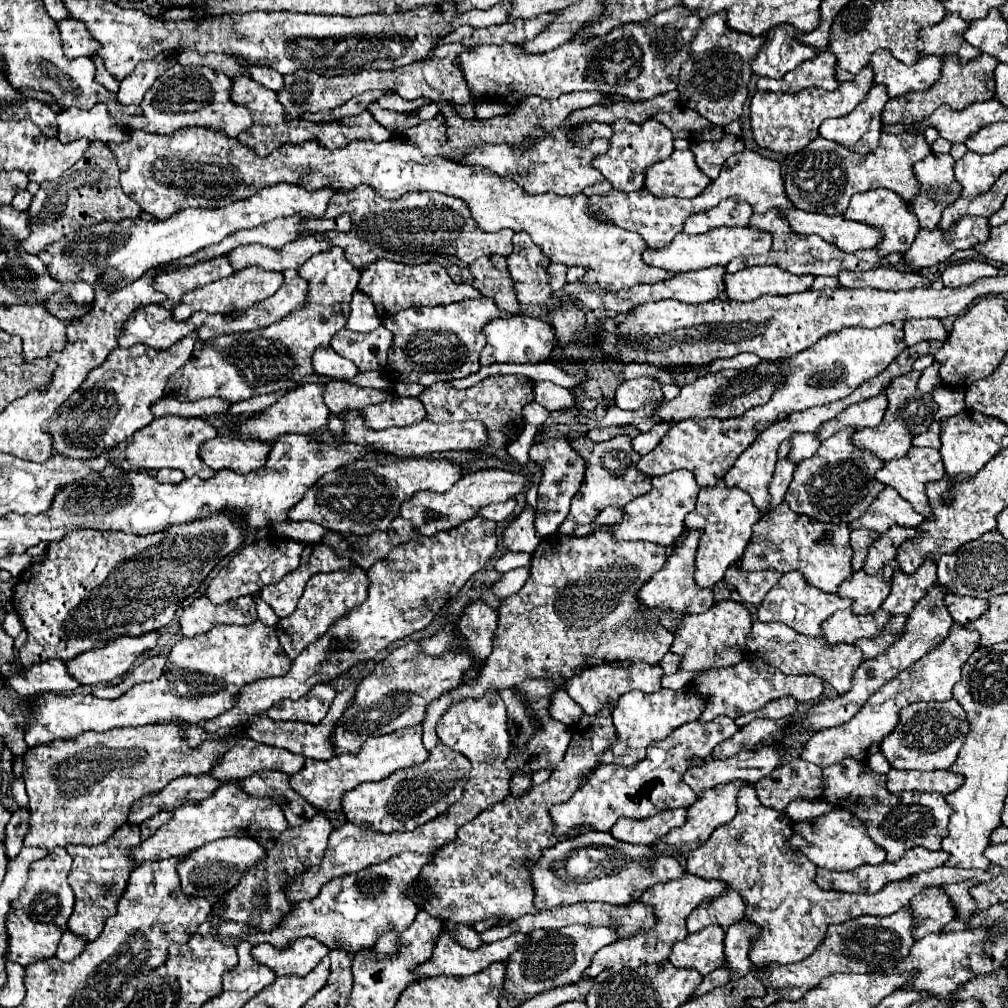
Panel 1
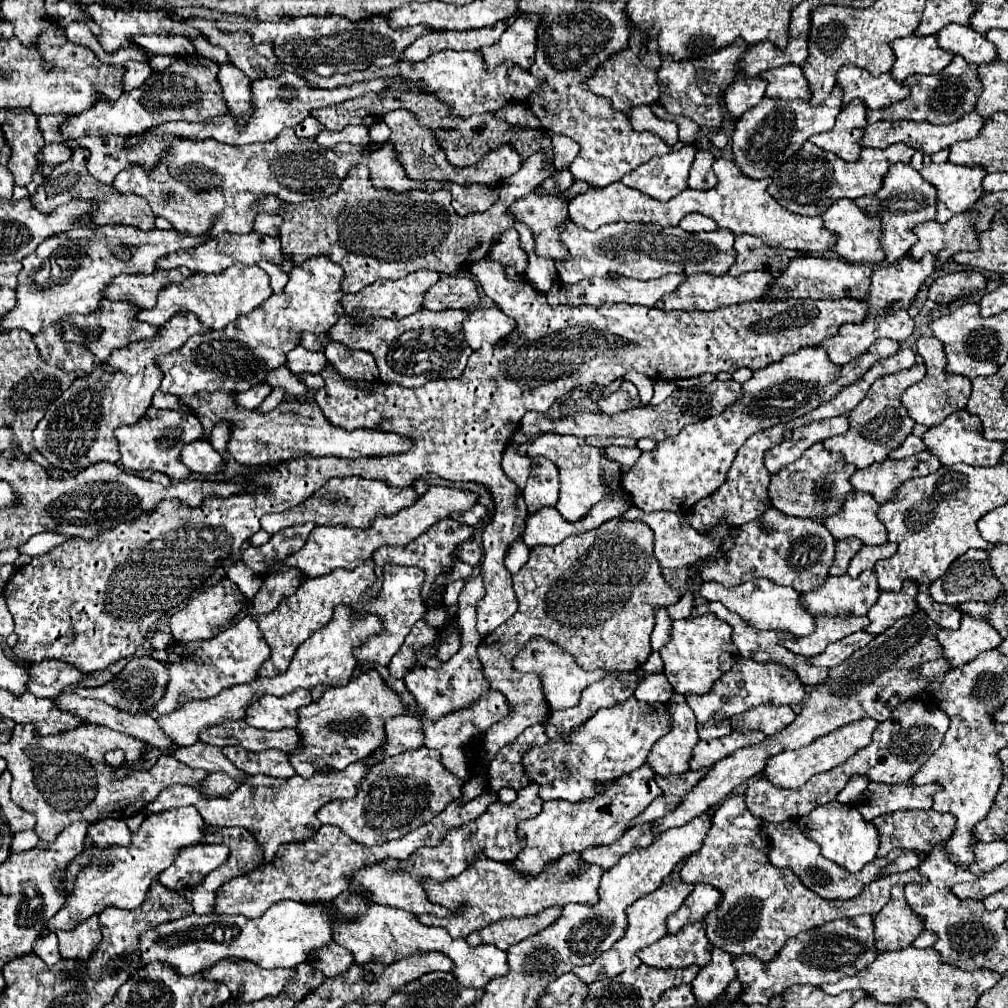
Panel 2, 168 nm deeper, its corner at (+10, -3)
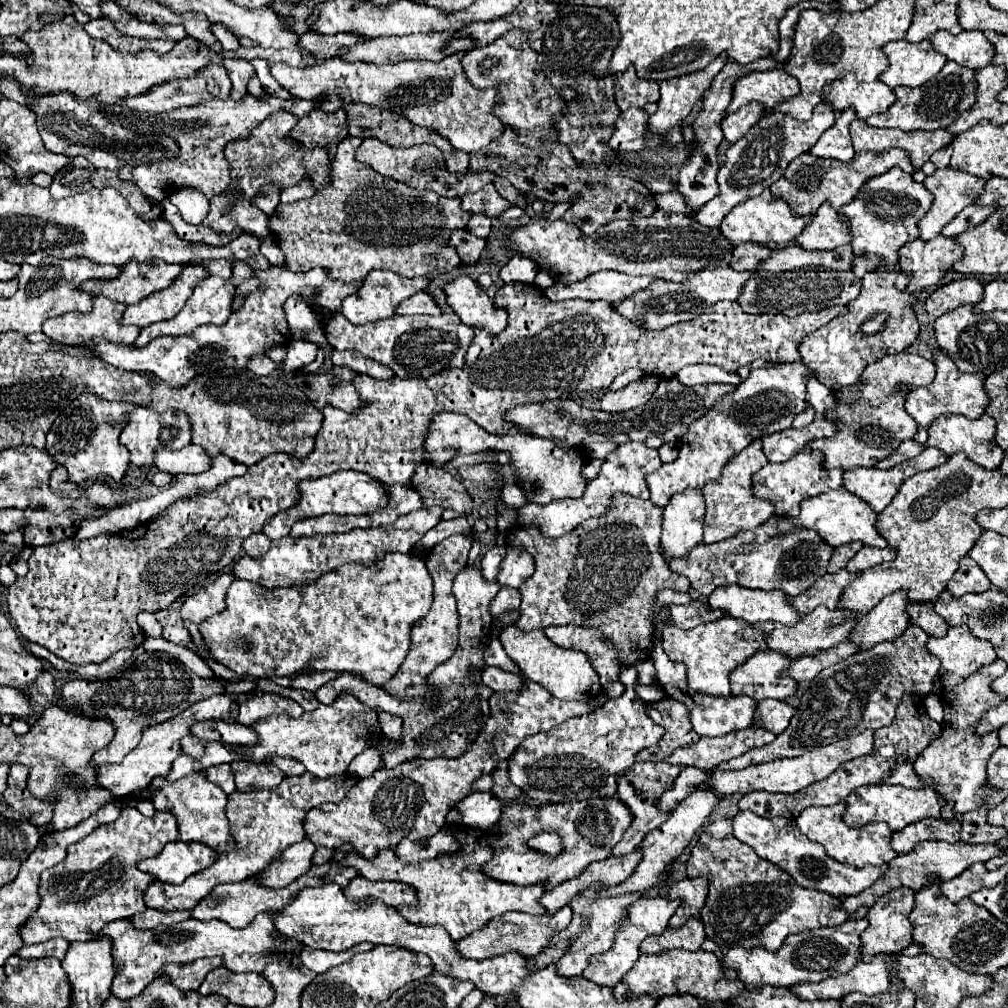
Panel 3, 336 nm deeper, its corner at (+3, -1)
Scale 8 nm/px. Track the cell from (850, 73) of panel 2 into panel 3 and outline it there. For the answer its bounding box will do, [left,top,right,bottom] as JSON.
[823,73,895,119]

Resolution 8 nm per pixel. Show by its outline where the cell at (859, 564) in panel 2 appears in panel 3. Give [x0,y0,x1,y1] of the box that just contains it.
[847,547,895,573]

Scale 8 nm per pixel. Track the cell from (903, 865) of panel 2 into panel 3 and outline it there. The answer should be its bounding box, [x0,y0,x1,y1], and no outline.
[843,841,1001,915]

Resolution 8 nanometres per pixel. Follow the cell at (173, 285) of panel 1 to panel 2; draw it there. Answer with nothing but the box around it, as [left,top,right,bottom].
[104,267,194,309]

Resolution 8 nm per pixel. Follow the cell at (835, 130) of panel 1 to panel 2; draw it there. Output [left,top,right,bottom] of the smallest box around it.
[810,99,866,161]

